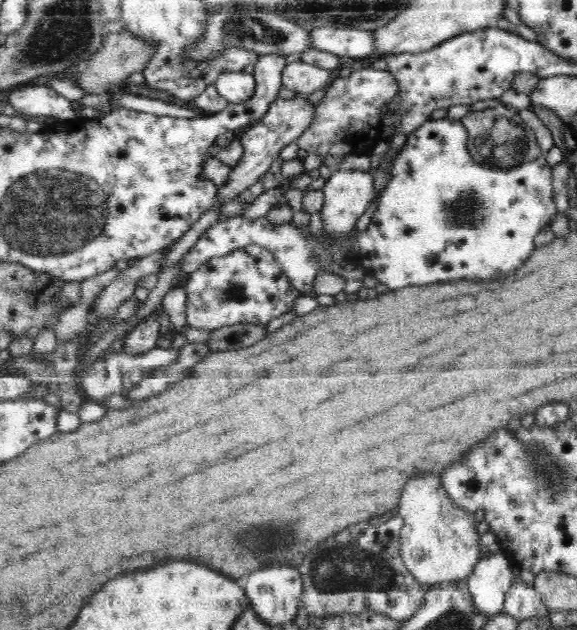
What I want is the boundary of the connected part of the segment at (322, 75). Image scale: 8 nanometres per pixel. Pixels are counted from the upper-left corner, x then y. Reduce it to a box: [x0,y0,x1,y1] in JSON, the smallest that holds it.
[281,60,333,96]

